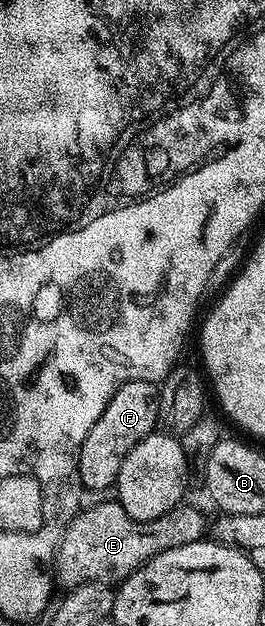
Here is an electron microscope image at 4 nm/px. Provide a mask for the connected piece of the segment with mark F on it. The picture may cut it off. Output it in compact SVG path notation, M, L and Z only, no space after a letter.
M128 382L112 394L108 406L104 406L104 414L96 418L96 426L88 430L88 438L80 446L78 473L85 490L108 490L118 483L120 466L124 466L124 458L132 454L132 450L144 438L148 438L159 427L158 393L159 385L155 382Z

